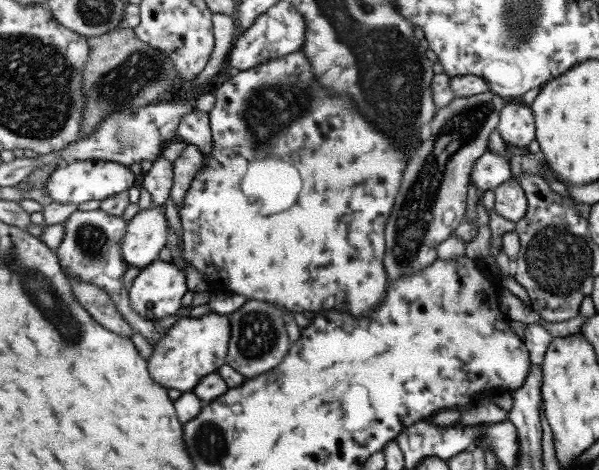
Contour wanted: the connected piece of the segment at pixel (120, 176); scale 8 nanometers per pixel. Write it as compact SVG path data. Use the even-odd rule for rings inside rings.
M86 160L68 163L66 166L59 167L46 184L45 191L50 199L58 203L75 204L84 203L92 200L109 200L110 197L118 196L118 193L128 192L130 187L136 183L136 175L127 165L104 160Z

